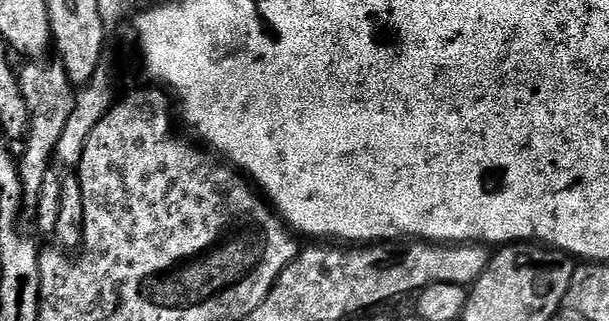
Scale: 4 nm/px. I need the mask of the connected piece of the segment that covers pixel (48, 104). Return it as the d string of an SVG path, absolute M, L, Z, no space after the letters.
M37 58L25 62L19 68L17 81L21 87L23 99L29 111L29 133L26 136L23 154L18 157L20 184L23 186L25 208L35 210L42 193L46 174L51 170L51 163L56 155L59 138L63 138L63 130L67 127L67 118L71 118L71 110L75 99L75 86L69 81L65 67L59 62L53 64L49 58Z

